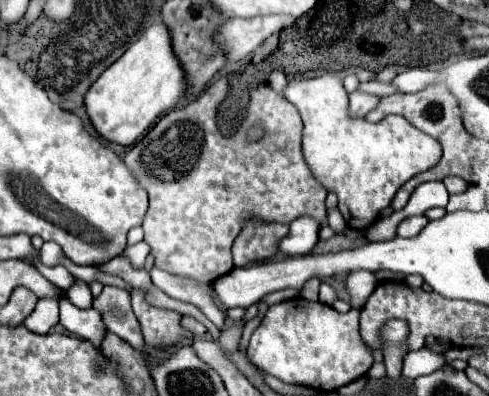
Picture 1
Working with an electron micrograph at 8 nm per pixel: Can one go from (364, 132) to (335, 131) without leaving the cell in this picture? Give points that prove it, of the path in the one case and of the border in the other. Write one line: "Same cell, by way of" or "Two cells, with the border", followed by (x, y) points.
Same cell, by way of (360, 136)

